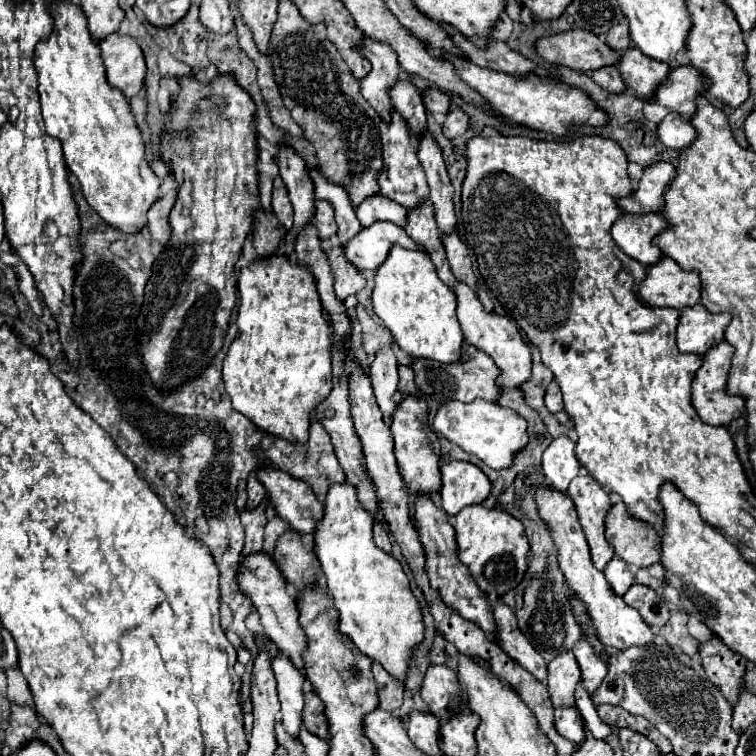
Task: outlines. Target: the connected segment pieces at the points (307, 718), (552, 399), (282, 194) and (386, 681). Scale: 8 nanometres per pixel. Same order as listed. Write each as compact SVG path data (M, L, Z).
M316 694L306 700L302 718L304 718L304 726L306 726L312 734L328 740L328 720L324 718L324 702L322 702Z
M550 382L548 390L546 390L546 408L550 412L560 412L564 408L564 402L562 402L562 394L560 394L560 386L556 382Z
M280 176L274 178L274 190L272 190L272 210L276 214L276 218L282 222L282 226L286 230L292 228L292 218L294 218L294 210L292 210L292 202L288 198L288 192L286 192L286 186L282 182Z
M372 664L372 674L378 682L378 708L394 712L402 706L402 692L404 688L380 666L380 664Z

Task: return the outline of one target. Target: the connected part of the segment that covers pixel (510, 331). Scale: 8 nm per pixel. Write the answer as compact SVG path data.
M456 282L454 284L454 292L458 296L458 320L462 324L462 330L464 330L464 340L472 346L476 346L478 350L486 352L494 364L498 366L500 370L500 378L498 378L498 384L502 388L520 388L532 374L532 362L530 362L530 348L524 344L520 332L518 332L518 326L506 318L506 316L500 316L496 312L486 312L482 302L478 300L478 296L474 294L474 290L464 284L464 282Z

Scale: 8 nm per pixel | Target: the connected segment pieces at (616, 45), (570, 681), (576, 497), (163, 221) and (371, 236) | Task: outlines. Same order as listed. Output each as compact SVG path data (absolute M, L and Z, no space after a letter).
M618 24L618 26L614 26L614 28L608 32L608 36L606 36L606 44L608 44L610 48L614 48L616 52L626 52L626 50L634 48L634 46L632 46L632 40L628 38L628 24Z
M572 652L556 656L548 664L548 690L554 706L574 706L574 690L580 680L580 666Z
M576 476L570 482L568 494L574 500L580 524L584 528L592 562L598 570L604 570L614 556L612 546L604 538L604 516L612 506L610 498L592 476Z
M176 190L164 194L150 210L148 210L148 230L150 230L150 236L152 240L160 242L160 244L166 244L170 240L170 222L168 222L168 214L172 210L176 202Z
M376 222L364 230L360 230L346 246L346 258L358 268L358 270L378 270L384 258L388 256L388 250L392 246L402 246L406 250L420 250L426 252L424 246L416 244L400 226L392 222Z

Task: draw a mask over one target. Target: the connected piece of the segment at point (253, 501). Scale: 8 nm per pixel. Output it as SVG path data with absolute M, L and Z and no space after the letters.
M252 472L248 476L248 504L246 504L246 508L252 510L252 506L258 506L264 498L266 498L266 490L264 490L262 482L256 478L256 474Z

